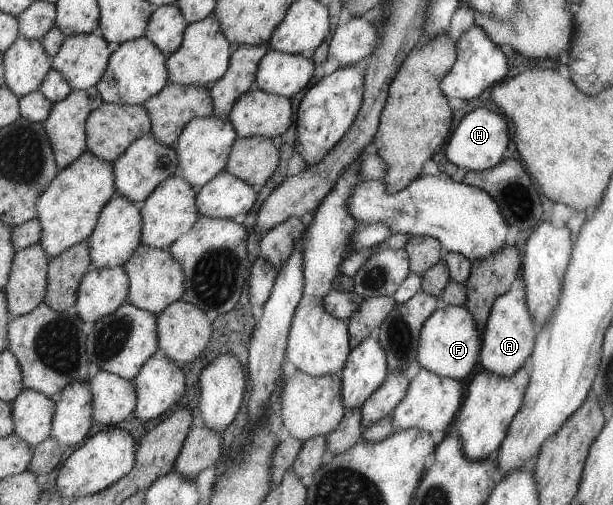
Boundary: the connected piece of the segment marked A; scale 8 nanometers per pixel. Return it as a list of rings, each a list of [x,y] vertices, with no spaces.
[[[510,289],[495,302],[483,334],[482,356],[479,369],[489,370],[500,376],[514,376],[528,364],[535,351],[538,326],[532,318],[527,305],[527,290]]]

